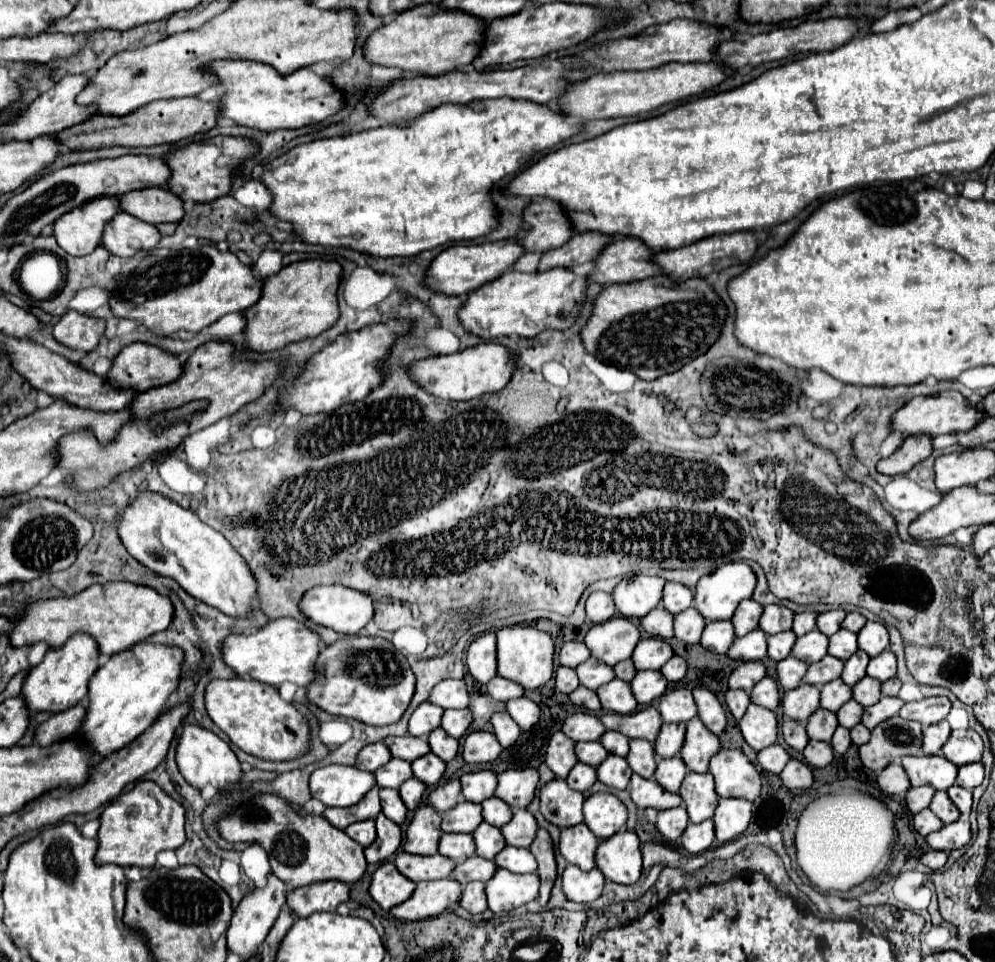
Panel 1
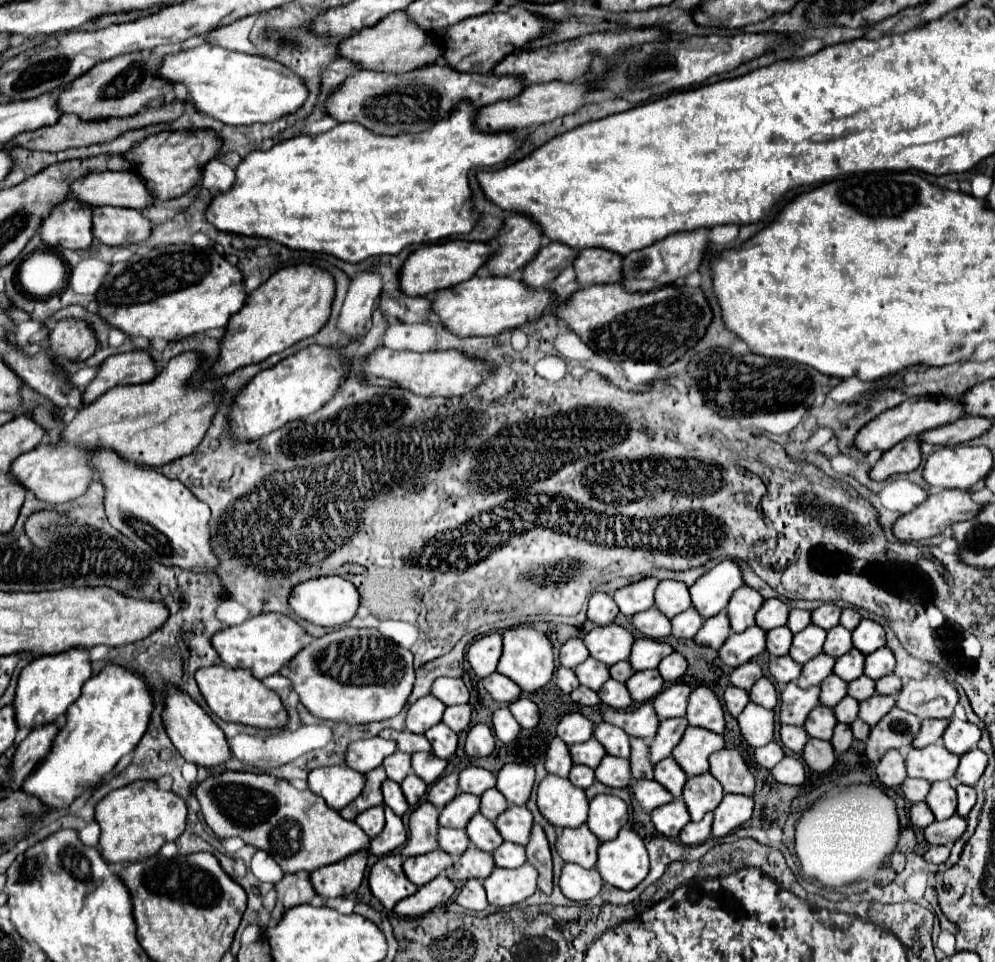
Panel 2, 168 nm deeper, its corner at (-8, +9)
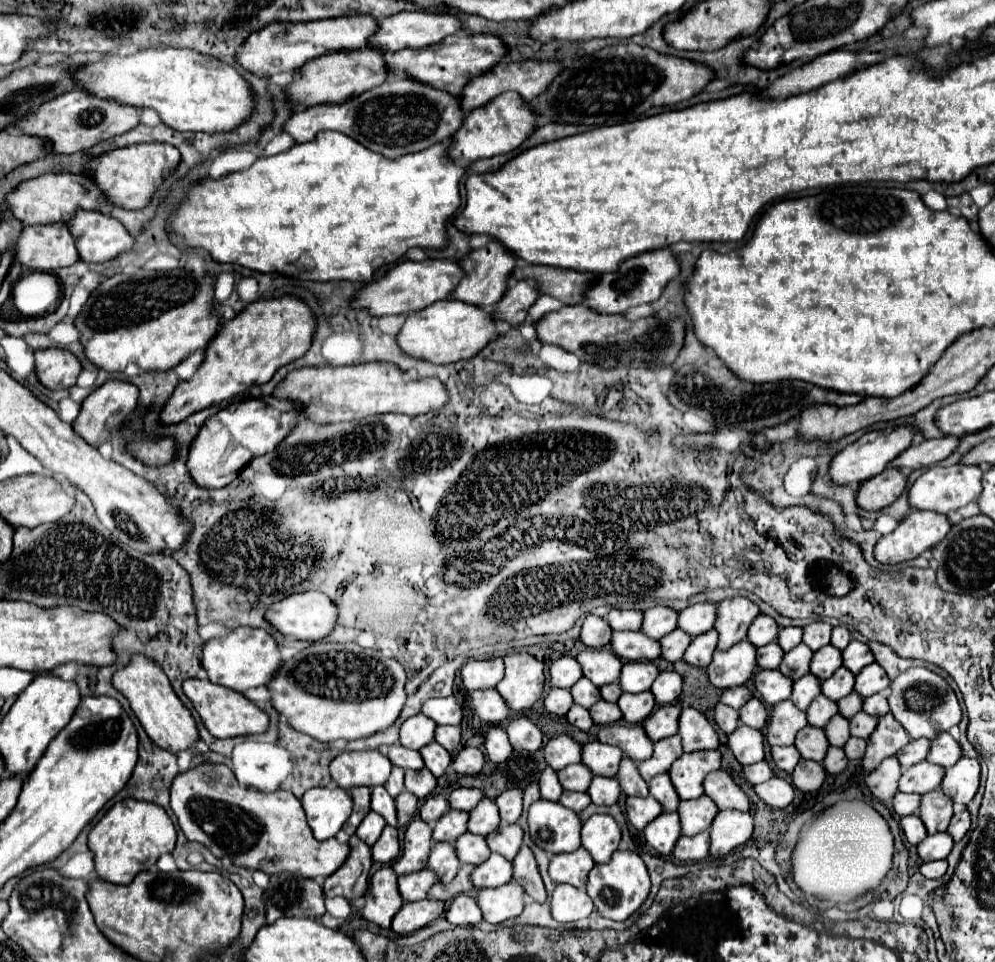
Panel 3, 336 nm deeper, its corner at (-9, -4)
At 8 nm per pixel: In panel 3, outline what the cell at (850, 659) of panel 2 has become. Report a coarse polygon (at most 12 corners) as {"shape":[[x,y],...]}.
{"shape":[[839,667],[821,683],[821,693],[839,701],[853,691],[855,675]]}

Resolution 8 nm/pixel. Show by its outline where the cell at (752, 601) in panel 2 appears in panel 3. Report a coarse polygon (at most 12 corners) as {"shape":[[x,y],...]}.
{"shape":[[745,597],[717,605],[717,649],[745,639],[759,607]]}

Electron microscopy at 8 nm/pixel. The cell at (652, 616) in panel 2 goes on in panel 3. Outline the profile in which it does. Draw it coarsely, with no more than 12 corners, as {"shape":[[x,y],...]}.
{"shape":[[641,631],[613,633],[611,649],[623,661],[653,661],[659,641]]}

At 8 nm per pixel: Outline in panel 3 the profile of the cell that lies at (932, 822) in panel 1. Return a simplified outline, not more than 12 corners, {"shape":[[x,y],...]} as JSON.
{"shape":[[917,815],[901,817],[907,843],[917,845],[927,837]]}

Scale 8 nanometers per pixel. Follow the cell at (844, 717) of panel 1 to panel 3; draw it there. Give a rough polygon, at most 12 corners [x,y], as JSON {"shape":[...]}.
{"shape":[[831,717],[823,731],[829,745],[843,747],[849,735],[849,721]]}

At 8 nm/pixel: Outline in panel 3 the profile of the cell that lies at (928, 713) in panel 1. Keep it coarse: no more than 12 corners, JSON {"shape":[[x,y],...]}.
{"shape":[[911,667],[891,681],[893,717],[911,739],[961,721],[941,675]]}

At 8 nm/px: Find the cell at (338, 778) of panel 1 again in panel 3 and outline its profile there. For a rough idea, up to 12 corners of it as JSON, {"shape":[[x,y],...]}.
{"shape":[[315,787],[301,803],[317,841],[335,837],[353,811],[345,789]]}

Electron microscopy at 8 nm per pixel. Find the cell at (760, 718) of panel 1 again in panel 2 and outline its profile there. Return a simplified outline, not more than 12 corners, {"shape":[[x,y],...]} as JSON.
{"shape":[[750,702],[738,716],[754,748],[774,738],[774,710]]}

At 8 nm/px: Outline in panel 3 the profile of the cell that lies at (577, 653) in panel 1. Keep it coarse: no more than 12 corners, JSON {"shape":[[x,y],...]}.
{"shape":[[573,657],[551,665],[553,687],[571,689],[583,677]]}

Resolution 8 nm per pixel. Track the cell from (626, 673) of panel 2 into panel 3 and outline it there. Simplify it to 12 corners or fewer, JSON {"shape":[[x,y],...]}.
{"shape":[[619,683],[601,687],[601,699],[615,703],[623,693]]}

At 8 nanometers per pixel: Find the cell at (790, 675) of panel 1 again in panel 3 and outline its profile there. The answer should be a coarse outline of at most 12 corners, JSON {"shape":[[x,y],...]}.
{"shape":[[759,671],[755,695],[773,707],[791,697],[781,671]]}

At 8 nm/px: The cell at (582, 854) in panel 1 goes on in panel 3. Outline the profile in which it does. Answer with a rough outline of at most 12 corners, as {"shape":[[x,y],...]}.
{"shape":[[579,847],[553,855],[549,877],[585,889],[591,855]]}

